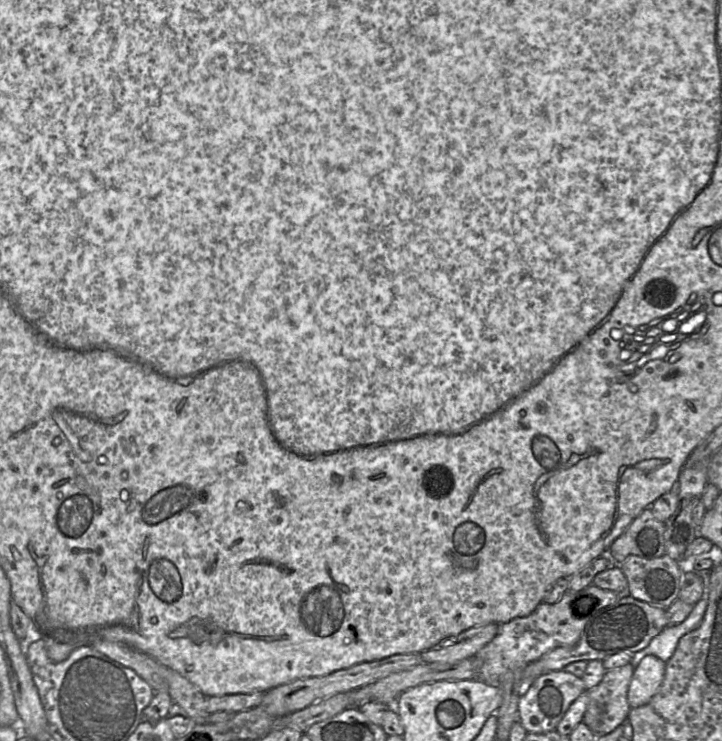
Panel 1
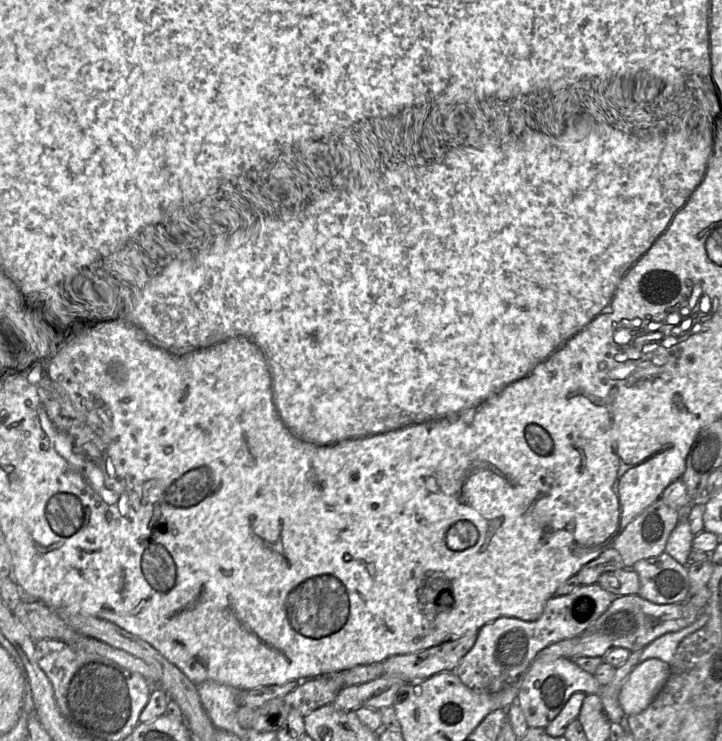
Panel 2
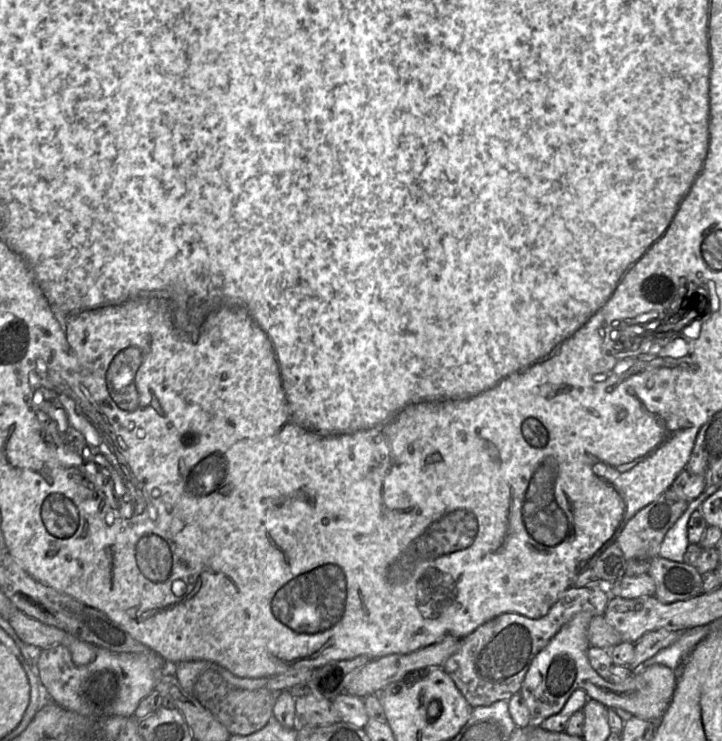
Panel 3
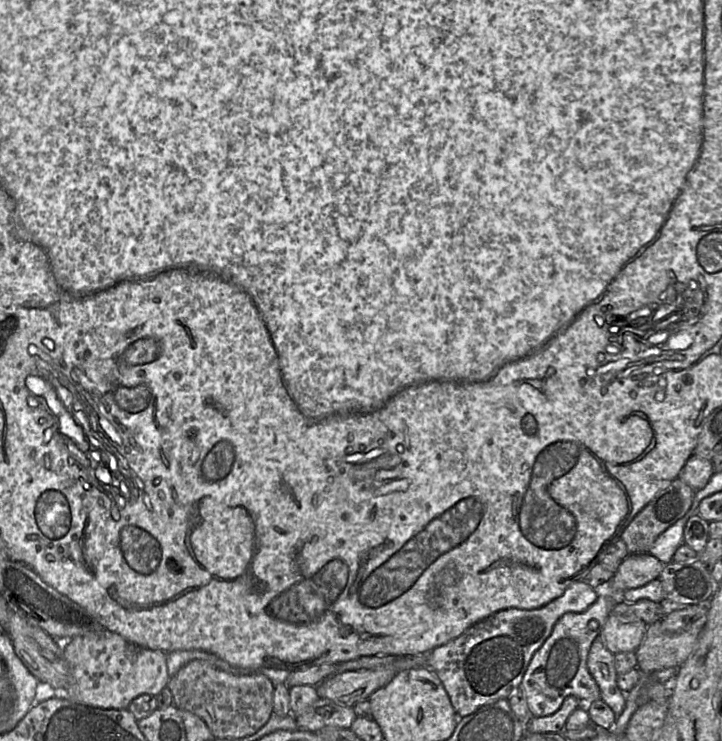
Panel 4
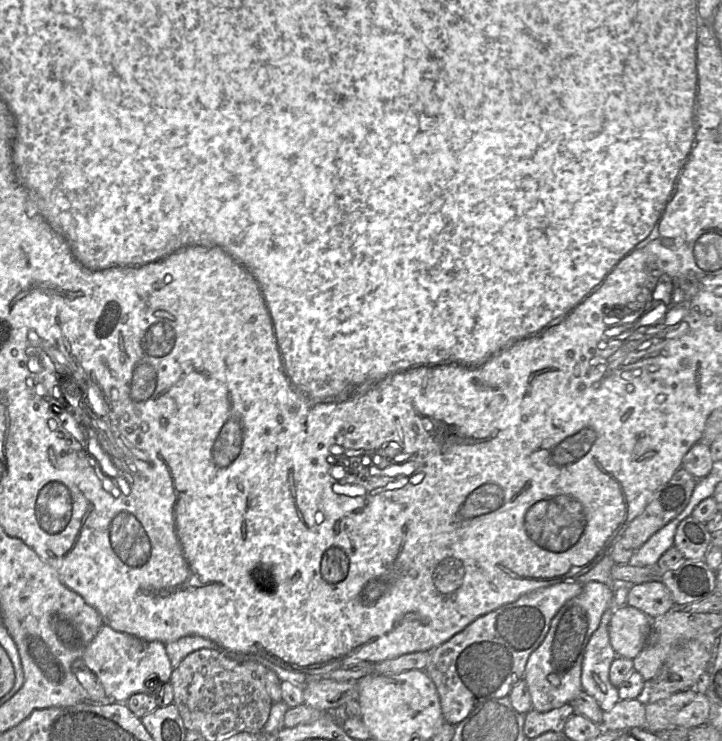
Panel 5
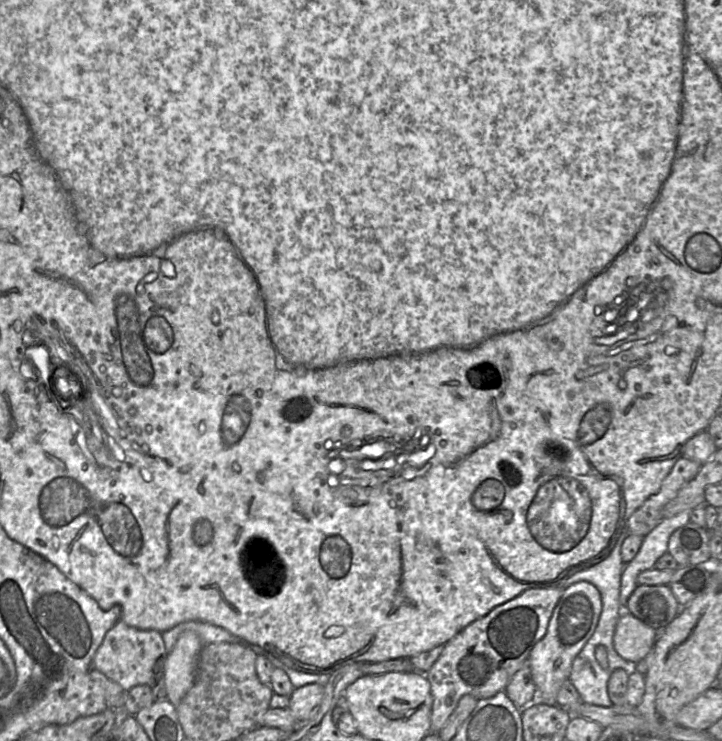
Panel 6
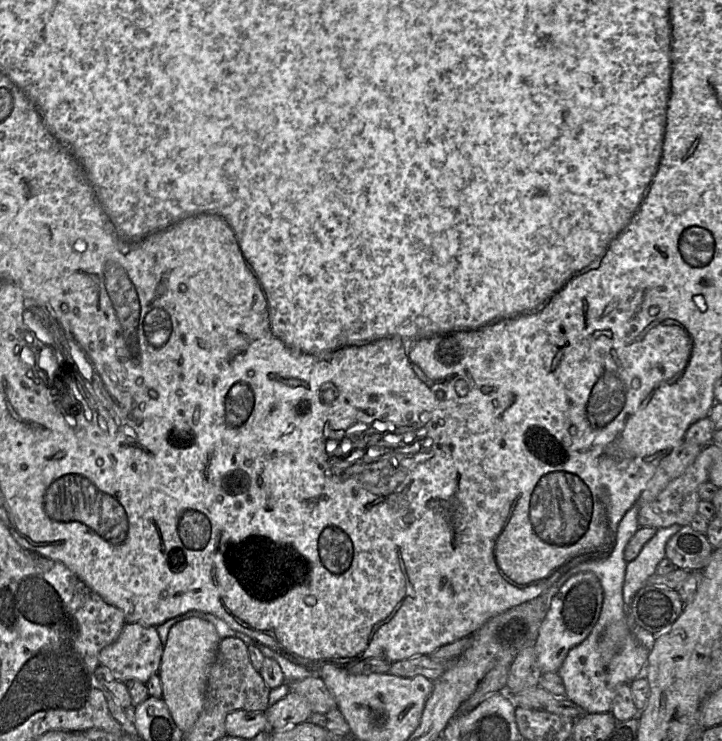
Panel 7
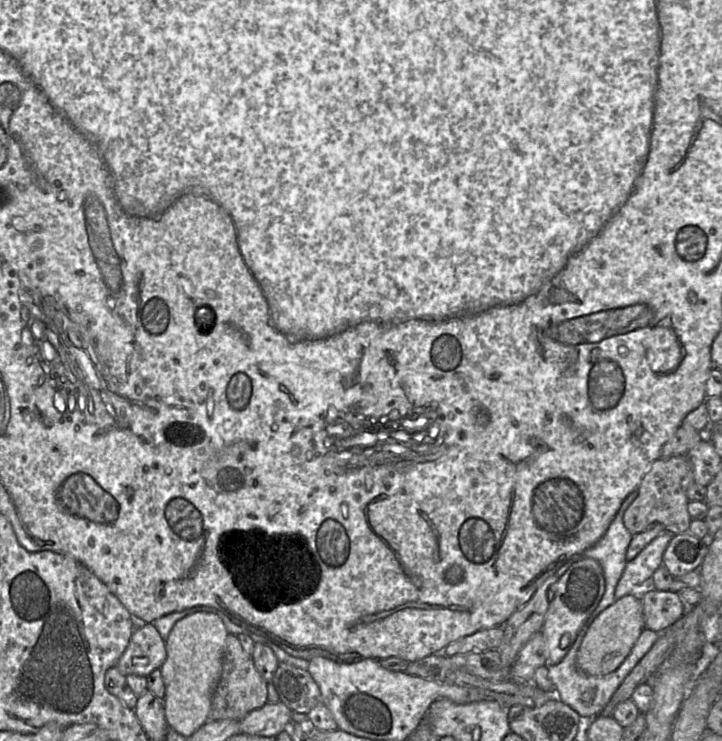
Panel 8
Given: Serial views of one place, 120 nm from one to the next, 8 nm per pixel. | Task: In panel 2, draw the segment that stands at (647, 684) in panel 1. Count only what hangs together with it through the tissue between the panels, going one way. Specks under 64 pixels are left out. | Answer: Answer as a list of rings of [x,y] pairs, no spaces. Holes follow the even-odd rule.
[[[658,658],[640,662],[625,680],[619,704],[626,716],[645,710],[661,691],[670,675],[670,665]]]

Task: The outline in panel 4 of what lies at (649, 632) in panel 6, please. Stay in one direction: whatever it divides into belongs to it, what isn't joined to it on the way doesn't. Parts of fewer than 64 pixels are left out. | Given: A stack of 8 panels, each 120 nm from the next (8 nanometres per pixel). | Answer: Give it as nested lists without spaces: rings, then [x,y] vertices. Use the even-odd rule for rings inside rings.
[[[610,614],[600,635],[606,648],[612,653],[635,652],[640,646],[647,624],[641,620],[621,620]]]

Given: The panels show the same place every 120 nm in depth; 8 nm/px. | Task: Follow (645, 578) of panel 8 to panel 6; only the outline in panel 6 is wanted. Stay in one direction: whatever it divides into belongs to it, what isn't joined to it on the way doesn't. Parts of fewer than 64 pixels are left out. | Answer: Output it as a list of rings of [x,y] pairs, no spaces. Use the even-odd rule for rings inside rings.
[[[686,510],[670,518],[663,518],[644,537],[638,553],[629,563],[625,564],[622,572],[619,596],[622,608],[625,609],[630,595],[638,586],[638,575],[642,571],[653,568],[657,559],[668,551],[671,534],[690,521],[690,512],[691,510]]]

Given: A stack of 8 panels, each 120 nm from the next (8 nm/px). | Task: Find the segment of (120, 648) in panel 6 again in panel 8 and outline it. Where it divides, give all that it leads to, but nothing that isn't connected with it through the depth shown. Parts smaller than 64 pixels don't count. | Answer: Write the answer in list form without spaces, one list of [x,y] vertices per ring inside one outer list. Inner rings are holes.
[[[152,623],[138,624],[115,667],[124,676],[133,674],[147,677],[160,669],[165,660],[165,642],[157,629]]]

